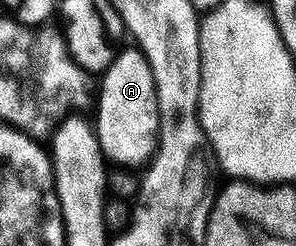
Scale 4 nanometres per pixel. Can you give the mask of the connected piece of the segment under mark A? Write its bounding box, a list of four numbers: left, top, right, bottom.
[94,49,160,169]

